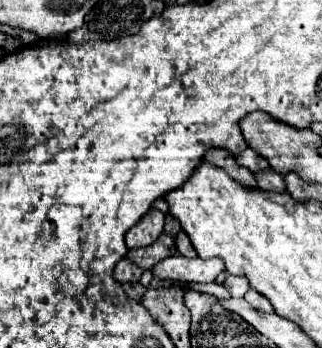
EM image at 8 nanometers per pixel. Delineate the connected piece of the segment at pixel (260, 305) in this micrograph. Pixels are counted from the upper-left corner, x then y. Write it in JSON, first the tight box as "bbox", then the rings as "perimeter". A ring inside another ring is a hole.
{"bbox":[244,289,274,313],"perimeter":[[[250,289],[250,291],[244,295],[244,299],[246,299],[254,309],[258,309],[258,311],[264,311],[264,313],[272,313],[272,311],[274,311],[272,305],[270,305],[270,301],[268,301],[264,295],[260,295],[258,291],[254,291],[254,289]]]}

